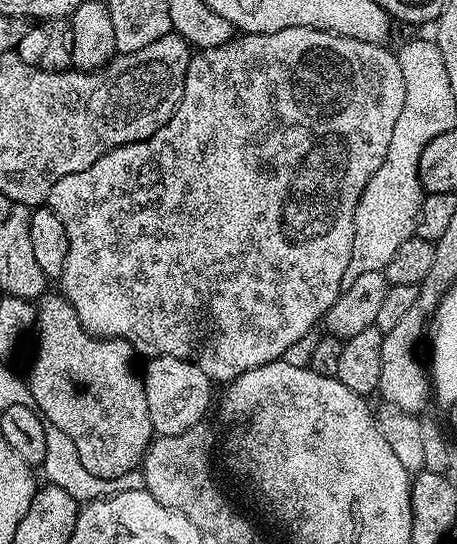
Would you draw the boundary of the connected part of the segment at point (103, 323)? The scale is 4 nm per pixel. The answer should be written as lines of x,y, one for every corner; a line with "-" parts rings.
287,28
277,32
249,32
237,35
227,40
222,46
213,48
201,48
192,52
192,60
186,70
186,82
184,93
176,107
176,113
161,126
153,136
138,142
130,142
102,154
94,166
86,170
78,170
78,174
66,174
66,178
58,178
50,190
46,204
47,207
62,218
62,226
66,226
66,238
70,238
70,250
66,250
66,266
62,266
62,274
58,277
59,291
74,306
74,314
82,322
82,326
92,336
107,338
109,340
129,340
132,343
133,353
144,355
144,358
153,356
173,356
189,360
196,364
214,382
231,382
237,380
246,370
254,370
258,366
266,366
275,360
284,359
286,350
302,338
302,334
313,331
323,321
324,315
334,306
334,302
340,296
345,287
344,275
346,266
350,266
350,250
354,250
354,210
358,206
358,198
362,190
366,190
366,182
382,166
382,158
390,148
390,134
394,132
394,122
398,120
398,114
402,112
402,102
406,98
406,84
402,82
402,70
398,67
396,53
384,44
371,44
370,42
358,42
358,38
346,38
333,32
323,32
317,28

